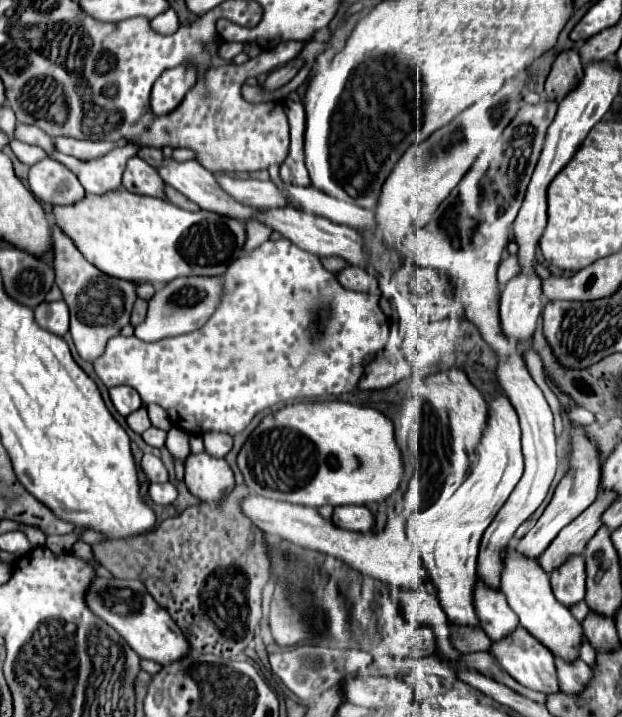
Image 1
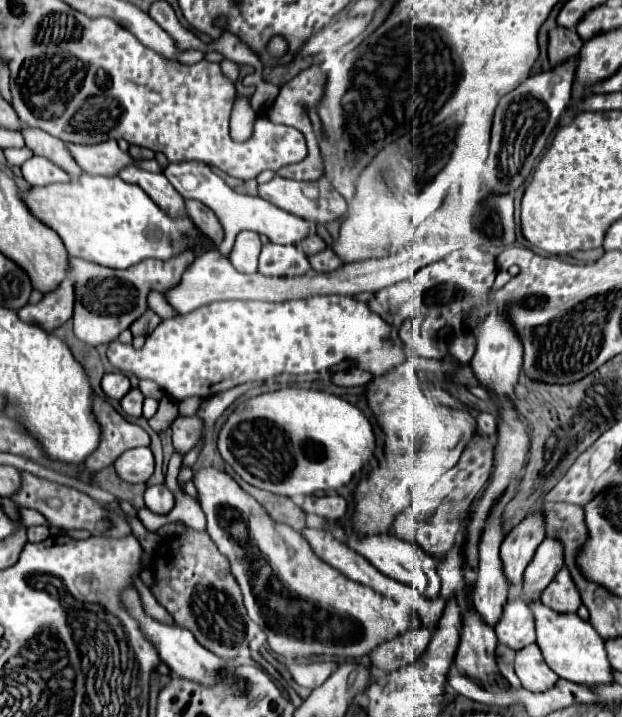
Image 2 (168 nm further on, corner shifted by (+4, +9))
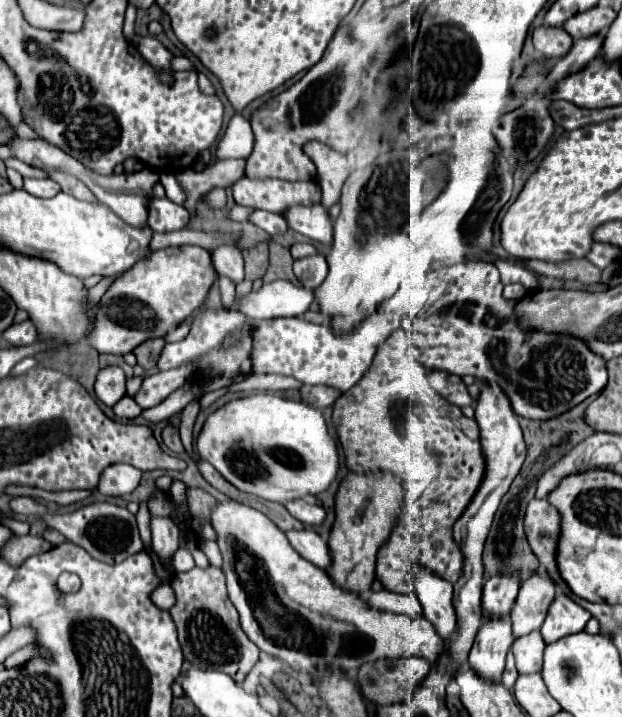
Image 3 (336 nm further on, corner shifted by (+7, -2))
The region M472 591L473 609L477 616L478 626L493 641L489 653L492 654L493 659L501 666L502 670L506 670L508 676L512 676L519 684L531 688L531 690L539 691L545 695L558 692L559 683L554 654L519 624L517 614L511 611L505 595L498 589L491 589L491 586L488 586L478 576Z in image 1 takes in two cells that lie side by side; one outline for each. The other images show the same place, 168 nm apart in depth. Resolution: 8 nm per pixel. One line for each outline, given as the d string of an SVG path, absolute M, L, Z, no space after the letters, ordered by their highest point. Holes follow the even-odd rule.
M476 577L473 591L473 609L481 627L491 641L501 640L519 626L517 614L511 611L505 595L491 589L480 577Z
M516 626L512 633L505 635L501 640L493 641L489 653L502 670L506 670L507 675L512 676L519 684L545 695L559 691L554 654L523 626Z

